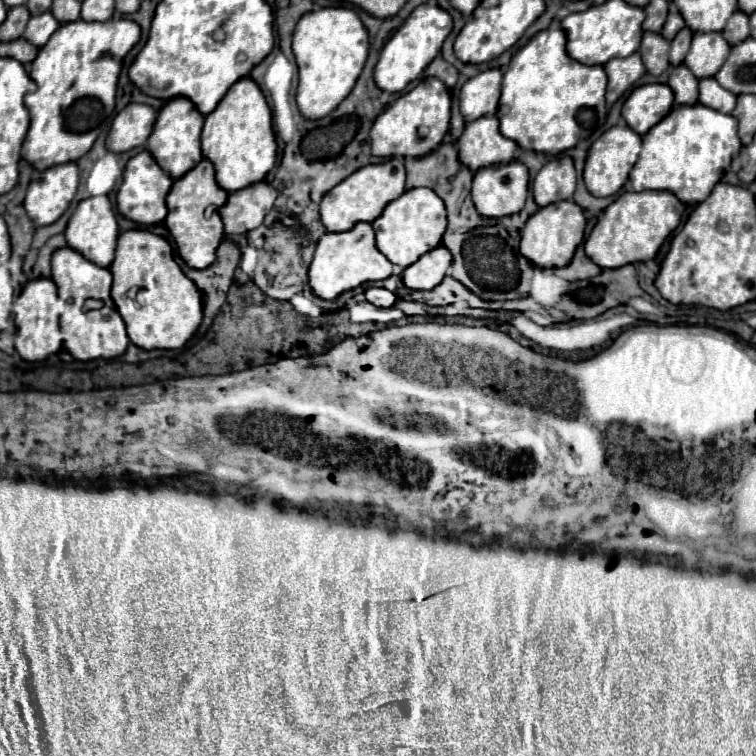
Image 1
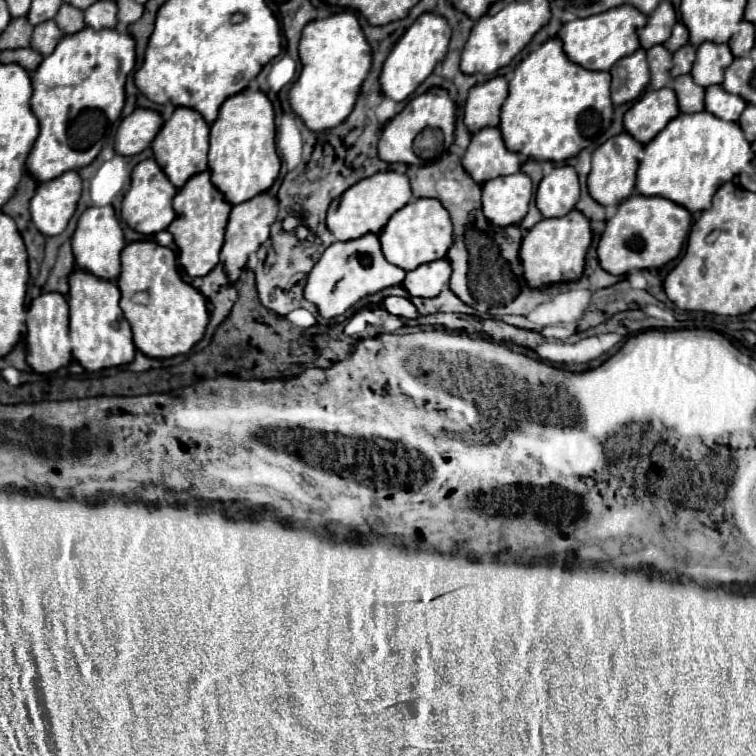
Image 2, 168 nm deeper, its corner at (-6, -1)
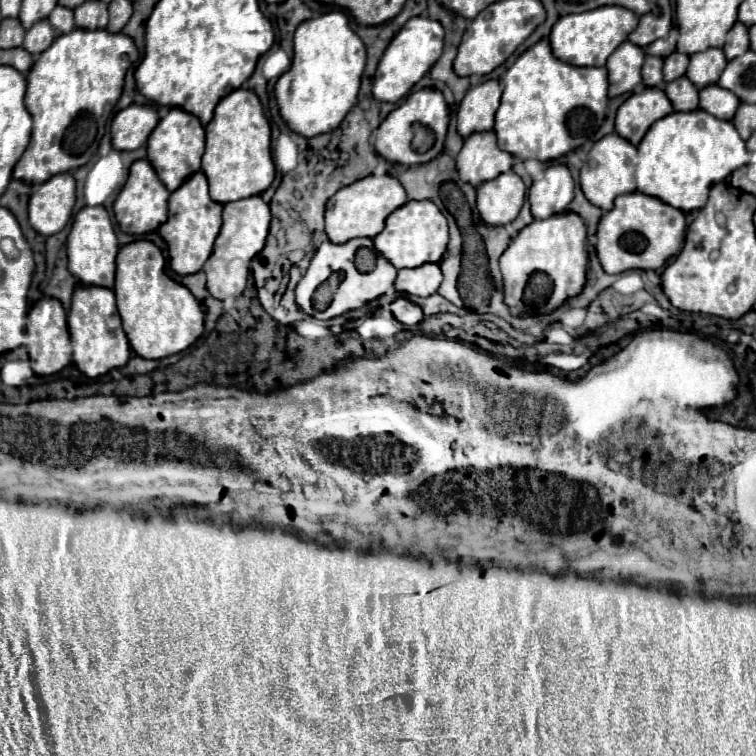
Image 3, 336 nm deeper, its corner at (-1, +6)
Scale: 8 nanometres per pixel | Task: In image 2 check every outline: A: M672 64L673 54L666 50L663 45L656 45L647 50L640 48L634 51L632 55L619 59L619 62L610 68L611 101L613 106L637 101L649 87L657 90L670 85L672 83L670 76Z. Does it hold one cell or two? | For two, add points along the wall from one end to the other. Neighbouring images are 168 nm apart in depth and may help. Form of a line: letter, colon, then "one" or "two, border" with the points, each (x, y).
A: two, border (647, 50), (646, 62), (649, 70), (649, 86)

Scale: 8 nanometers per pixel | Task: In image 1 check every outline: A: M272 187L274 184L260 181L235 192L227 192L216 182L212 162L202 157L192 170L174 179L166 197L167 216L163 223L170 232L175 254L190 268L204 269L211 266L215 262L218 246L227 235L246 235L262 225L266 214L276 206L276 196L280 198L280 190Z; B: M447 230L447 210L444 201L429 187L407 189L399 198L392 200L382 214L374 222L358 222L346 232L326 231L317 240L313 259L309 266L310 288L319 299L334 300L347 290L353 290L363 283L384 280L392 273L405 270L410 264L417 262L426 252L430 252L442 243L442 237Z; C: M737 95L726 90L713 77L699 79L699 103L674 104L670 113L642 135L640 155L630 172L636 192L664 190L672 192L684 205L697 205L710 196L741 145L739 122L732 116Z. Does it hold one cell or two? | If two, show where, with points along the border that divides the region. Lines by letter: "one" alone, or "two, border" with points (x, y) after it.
A: two, border (229, 192), (225, 202), (218, 211), (223, 224), (223, 231), (226, 235)
B: two, border (371, 223), (375, 246), (394, 265), (396, 270)
C: two, border (699, 103), (701, 102), (724, 113), (731, 113)

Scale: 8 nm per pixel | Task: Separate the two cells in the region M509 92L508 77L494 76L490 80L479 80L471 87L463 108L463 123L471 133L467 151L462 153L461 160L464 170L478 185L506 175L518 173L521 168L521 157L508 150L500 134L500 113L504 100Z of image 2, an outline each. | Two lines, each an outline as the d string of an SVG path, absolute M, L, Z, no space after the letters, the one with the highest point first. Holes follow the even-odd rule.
M508 77L479 80L471 87L463 108L463 123L471 134L485 127L499 127L500 113L509 92Z
M485 127L471 134L470 144L461 160L466 173L478 185L518 173L523 162L519 155L506 148L499 127Z

